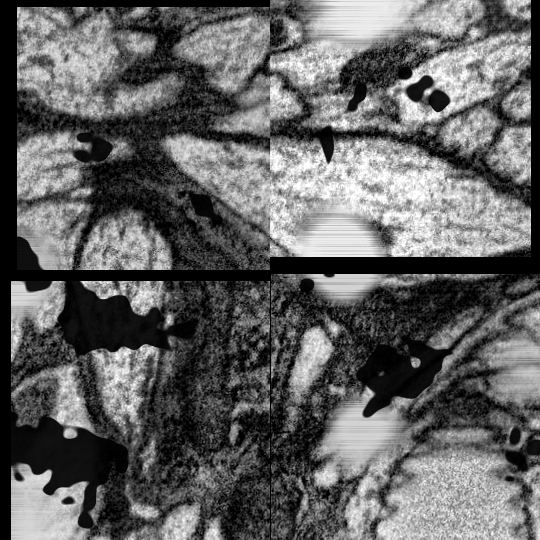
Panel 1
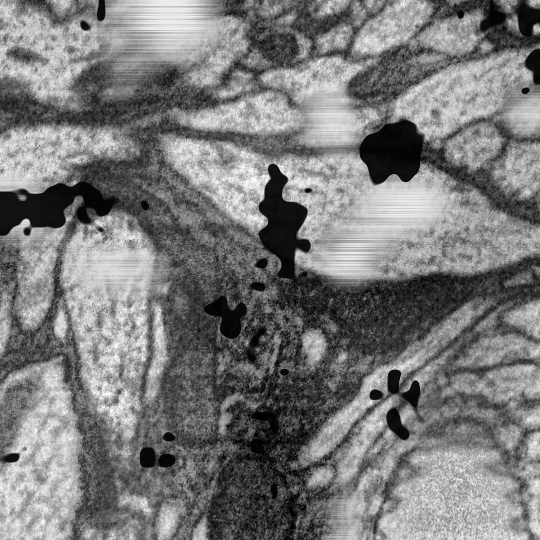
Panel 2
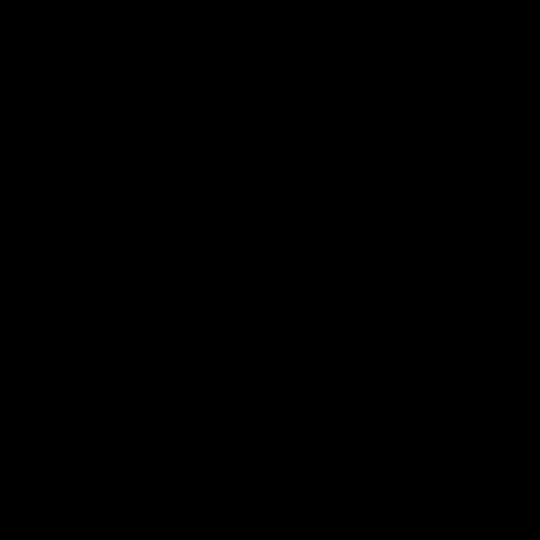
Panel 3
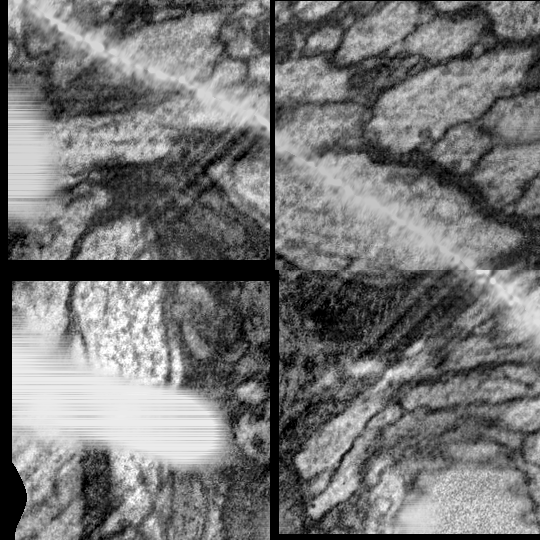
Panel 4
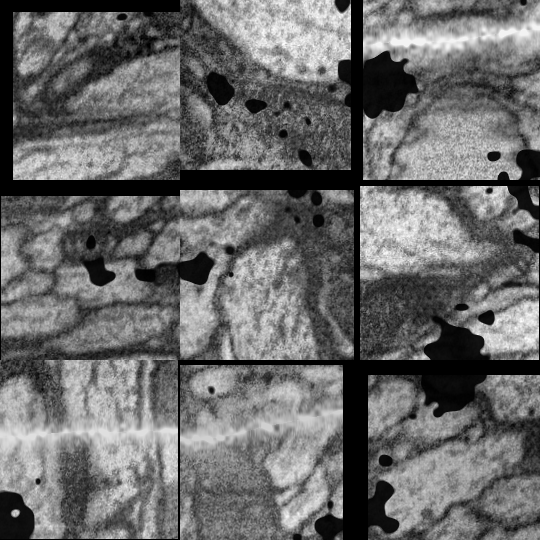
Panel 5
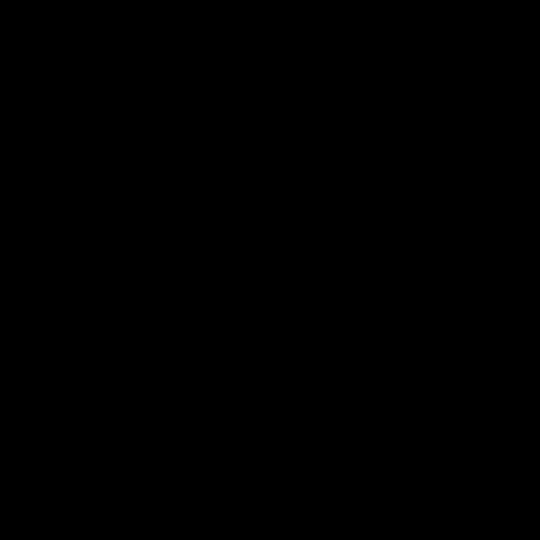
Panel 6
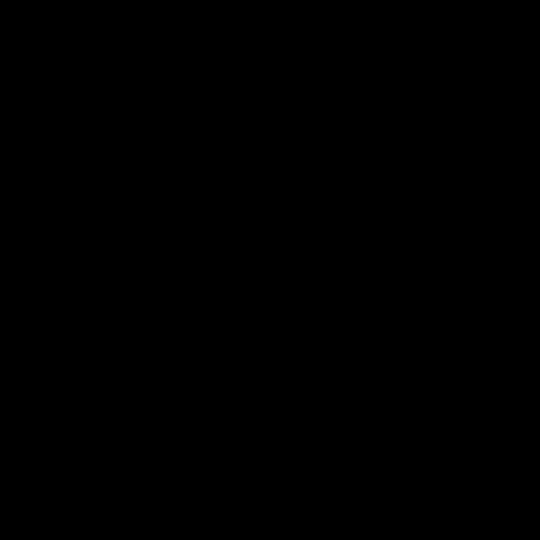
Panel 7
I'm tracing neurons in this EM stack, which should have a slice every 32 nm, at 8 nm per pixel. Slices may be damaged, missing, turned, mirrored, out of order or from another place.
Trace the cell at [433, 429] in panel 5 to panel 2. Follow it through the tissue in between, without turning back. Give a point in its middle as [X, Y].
[456, 36]

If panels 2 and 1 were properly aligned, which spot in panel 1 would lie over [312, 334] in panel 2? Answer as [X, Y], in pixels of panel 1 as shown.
[313, 338]

